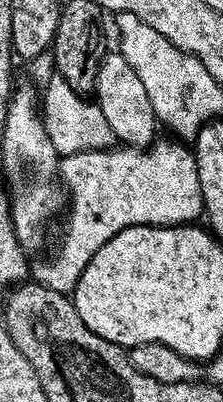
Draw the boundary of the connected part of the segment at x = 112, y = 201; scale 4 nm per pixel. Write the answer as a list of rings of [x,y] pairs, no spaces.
[[[158,141],[149,149],[118,145],[105,151],[82,151],[61,156],[58,173],[63,188],[68,192],[70,216],[66,219],[66,232],[62,235],[62,244],[59,245],[58,252],[43,263],[33,264],[33,278],[57,291],[73,292],[88,261],[92,261],[92,257],[96,257],[96,253],[100,253],[100,249],[108,245],[108,241],[112,241],[116,233],[129,227],[172,227],[193,224],[197,220],[194,218],[197,215],[201,216],[204,211],[198,166],[194,160],[194,152],[189,146],[178,141],[173,142]]]

